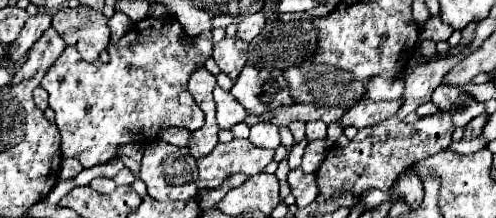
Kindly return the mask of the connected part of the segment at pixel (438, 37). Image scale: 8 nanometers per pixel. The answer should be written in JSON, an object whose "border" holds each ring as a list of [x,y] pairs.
{"border":[[[439,16],[431,17],[423,26],[420,33],[421,40],[432,40],[436,43],[446,41],[452,35],[454,29],[444,23]]]}

